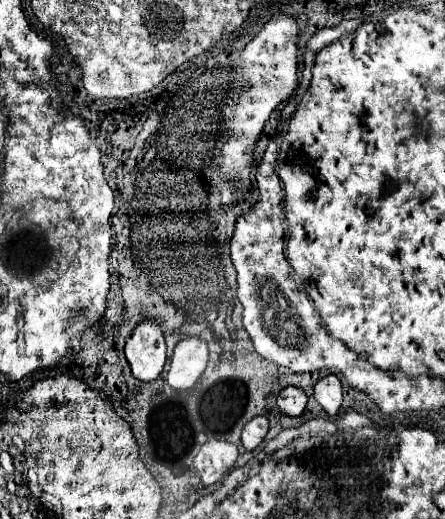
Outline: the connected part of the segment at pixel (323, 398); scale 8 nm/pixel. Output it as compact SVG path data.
M326 375L322 377L316 387L314 387L314 397L316 401L324 407L324 411L334 417L340 411L342 405L342 385L336 375Z

